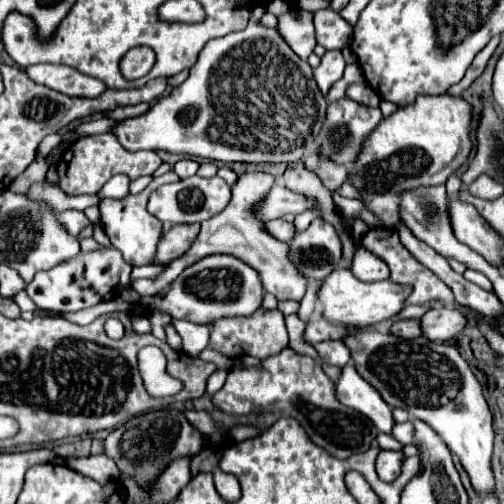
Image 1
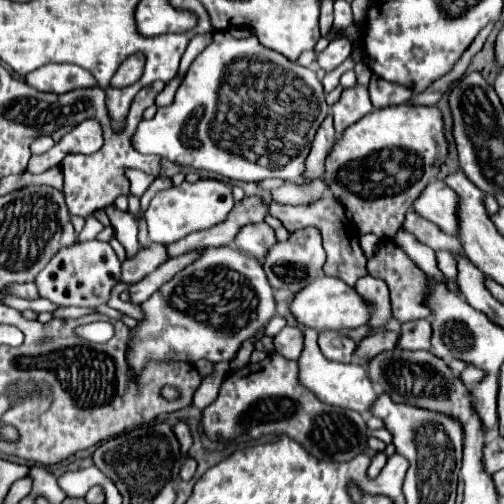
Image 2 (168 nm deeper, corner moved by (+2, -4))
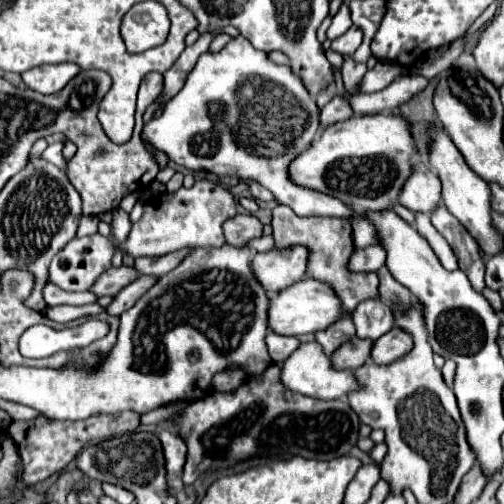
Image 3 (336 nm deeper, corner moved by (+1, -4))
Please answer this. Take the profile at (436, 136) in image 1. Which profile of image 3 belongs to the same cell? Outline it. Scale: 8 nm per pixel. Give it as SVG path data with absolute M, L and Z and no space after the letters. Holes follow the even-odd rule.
M366 114L336 122L322 130L322 134L312 142L312 146L290 164L290 178L300 186L320 190L342 200L356 214L392 210L392 204L398 200L406 180L410 178L412 156L418 152L410 128L410 122L400 114Z

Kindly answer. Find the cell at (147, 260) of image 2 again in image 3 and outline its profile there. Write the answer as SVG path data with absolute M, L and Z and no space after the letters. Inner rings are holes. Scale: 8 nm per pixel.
M122 264L120 268L106 270L90 290L98 296L116 296L126 284L134 282L136 278L138 278L136 268Z

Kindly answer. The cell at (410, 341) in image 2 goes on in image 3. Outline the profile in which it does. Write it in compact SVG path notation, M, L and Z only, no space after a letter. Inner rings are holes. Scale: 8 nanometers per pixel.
M392 328L388 334L378 338L372 348L372 358L376 364L392 364L410 352L412 340L402 332L402 328Z

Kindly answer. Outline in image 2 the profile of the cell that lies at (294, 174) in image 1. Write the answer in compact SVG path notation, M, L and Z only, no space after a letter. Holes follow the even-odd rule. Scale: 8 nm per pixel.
M325 194L323 198L319 198L317 202L309 204L309 206L285 206L285 204L277 204L271 202L269 206L269 214L275 216L277 220L281 220L281 224L289 230L289 232L297 232L301 228L307 226L315 226L321 232L323 238L323 248L327 252L327 262L323 266L325 276L333 276L333 278L341 278L345 284L355 286L355 282L359 278L363 278L367 274L367 258L359 246L359 234L355 224L345 216L343 206L333 200L331 194Z

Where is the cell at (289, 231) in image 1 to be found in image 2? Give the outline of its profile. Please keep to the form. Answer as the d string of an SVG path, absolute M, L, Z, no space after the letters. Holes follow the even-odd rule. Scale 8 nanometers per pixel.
M257 222L257 224L247 224L243 226L237 236L235 236L235 246L249 254L249 256L255 256L259 260L265 258L265 252L275 244L275 232L271 226L267 226L265 222Z

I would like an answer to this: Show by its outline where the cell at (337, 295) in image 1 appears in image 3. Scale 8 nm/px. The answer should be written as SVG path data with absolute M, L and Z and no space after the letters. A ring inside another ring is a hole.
M304 278L298 284L292 284L290 288L284 288L270 300L268 308L268 324L276 334L284 336L300 336L310 332L320 332L330 328L334 320L340 320L344 316L342 304L338 304L338 296L334 296L334 288L330 284L320 280Z

